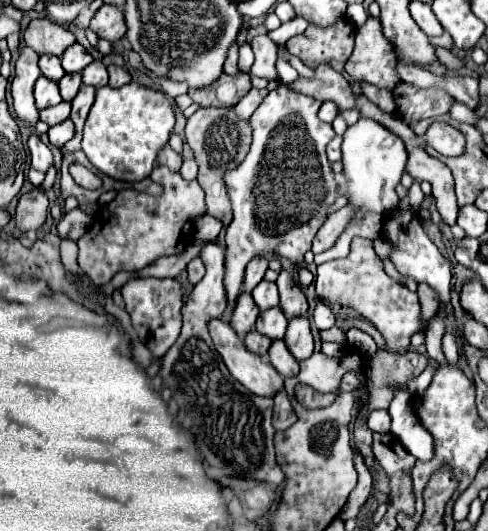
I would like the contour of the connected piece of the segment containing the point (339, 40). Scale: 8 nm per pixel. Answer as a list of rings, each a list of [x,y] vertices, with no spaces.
[[[339,18],[333,26],[317,26],[317,24],[309,24],[309,28],[301,34],[301,36],[293,36],[289,42],[287,42],[287,50],[301,58],[303,64],[307,64],[309,68],[317,68],[321,64],[329,64],[335,72],[343,74],[343,68],[345,68],[345,62],[349,60],[351,52],[353,52],[353,38],[355,38],[355,26],[347,20],[347,18]]]

